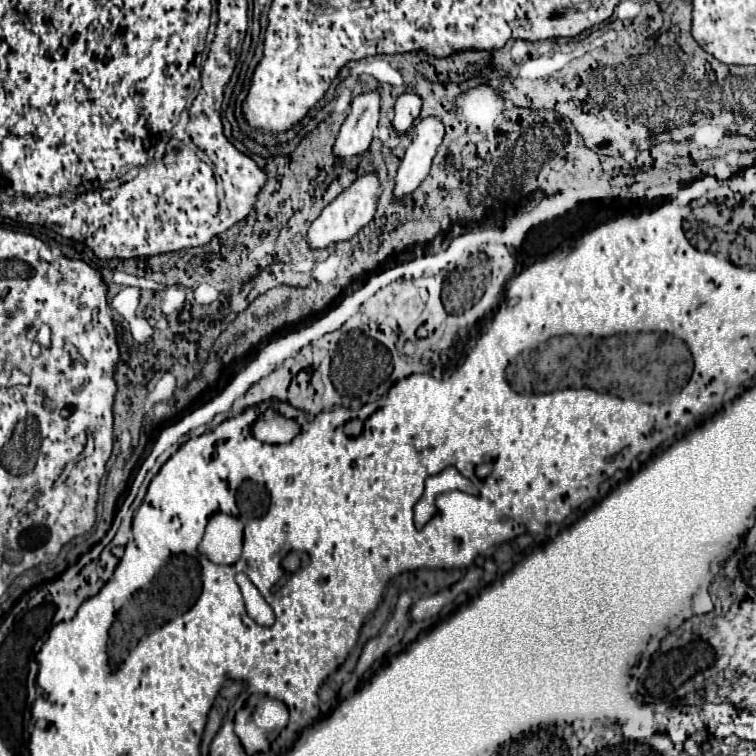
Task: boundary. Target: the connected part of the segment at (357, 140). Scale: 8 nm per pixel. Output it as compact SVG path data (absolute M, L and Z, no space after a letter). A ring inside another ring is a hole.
M376 91L352 99L352 109L332 147L332 155L336 155L336 159L352 159L370 147L378 125L378 111L380 95Z

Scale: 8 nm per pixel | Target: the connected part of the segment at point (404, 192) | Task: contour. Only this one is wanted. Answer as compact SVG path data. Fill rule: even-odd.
M426 117L414 127L412 143L394 179L394 191L392 191L394 203L402 203L428 177L432 157L436 155L442 137L444 137L444 125L436 117Z

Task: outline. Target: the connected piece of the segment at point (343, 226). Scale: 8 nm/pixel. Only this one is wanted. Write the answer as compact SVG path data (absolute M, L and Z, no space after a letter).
M366 173L362 177L358 177L344 193L340 193L322 213L320 217L310 225L310 231L306 235L308 239L308 247L310 249L326 249L334 243L342 243L352 239L362 227L366 227L370 223L370 219L374 217L376 211L376 197L380 191L380 183L376 173Z

